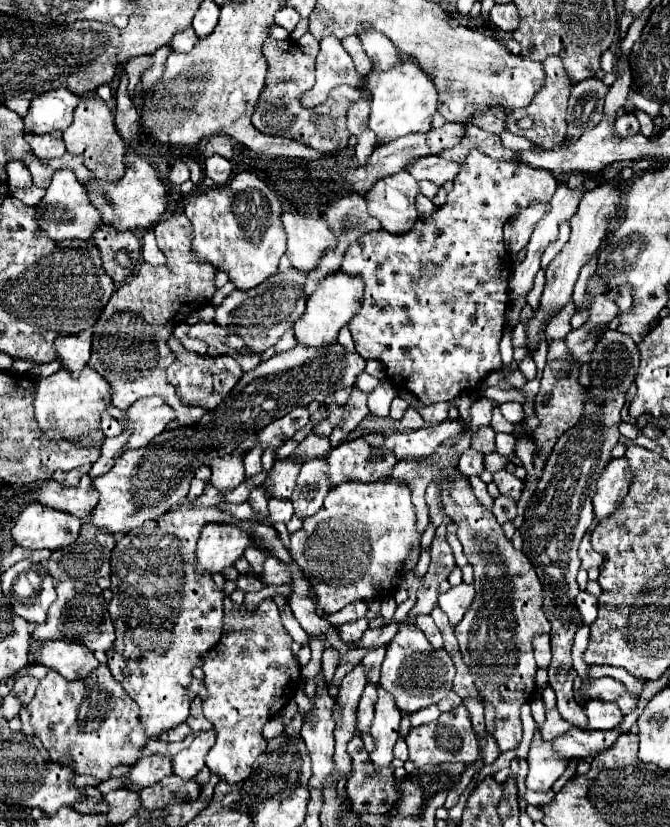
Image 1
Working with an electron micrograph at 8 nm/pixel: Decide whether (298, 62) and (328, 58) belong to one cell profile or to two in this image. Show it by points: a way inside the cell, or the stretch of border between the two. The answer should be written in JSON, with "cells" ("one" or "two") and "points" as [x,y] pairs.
{"cells":"two","points":[[316,59],[316,82],[313,88],[311,88],[311,90],[309,90],[307,93],[304,93],[304,96],[302,97],[302,102]]}

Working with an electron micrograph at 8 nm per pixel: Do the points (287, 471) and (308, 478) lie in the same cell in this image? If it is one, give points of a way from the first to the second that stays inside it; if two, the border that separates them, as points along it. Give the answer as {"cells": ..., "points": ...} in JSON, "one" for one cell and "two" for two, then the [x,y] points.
{"cells":"two","points":[[290,500],[292,499],[292,495],[296,486],[298,471],[301,469],[302,461]]}

